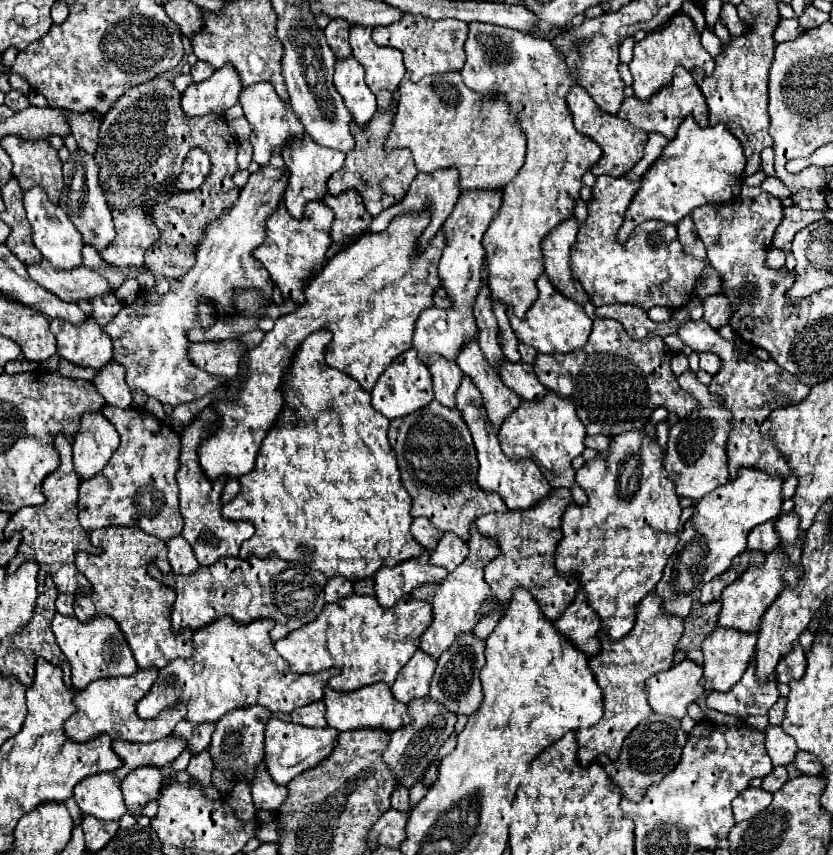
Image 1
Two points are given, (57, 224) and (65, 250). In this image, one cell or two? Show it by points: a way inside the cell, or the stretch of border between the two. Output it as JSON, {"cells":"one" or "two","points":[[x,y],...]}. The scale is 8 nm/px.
{"cells":"one","points":[[62,250]]}

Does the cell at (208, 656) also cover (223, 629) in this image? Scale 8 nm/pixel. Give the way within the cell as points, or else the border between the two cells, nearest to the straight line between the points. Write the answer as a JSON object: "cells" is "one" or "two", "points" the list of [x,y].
{"cells":"one","points":[[213,642]]}

